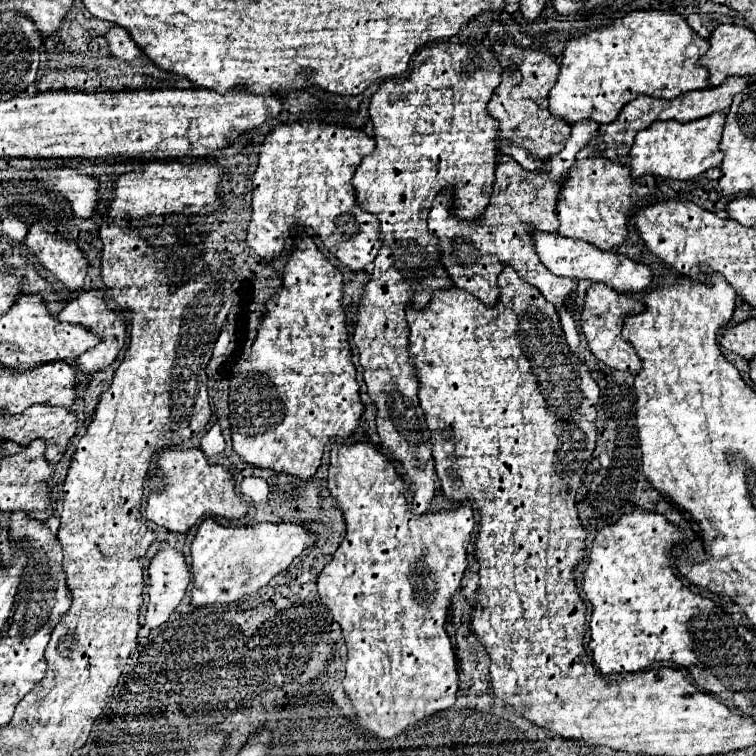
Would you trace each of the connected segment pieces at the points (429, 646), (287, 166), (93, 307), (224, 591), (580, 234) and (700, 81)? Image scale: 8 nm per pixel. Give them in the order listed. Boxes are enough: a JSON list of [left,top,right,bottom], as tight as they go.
[[318,442,474,738],[246,120,380,270],[58,290,126,376],[190,518,316,606],[558,140,656,250],[550,10,710,124]]

